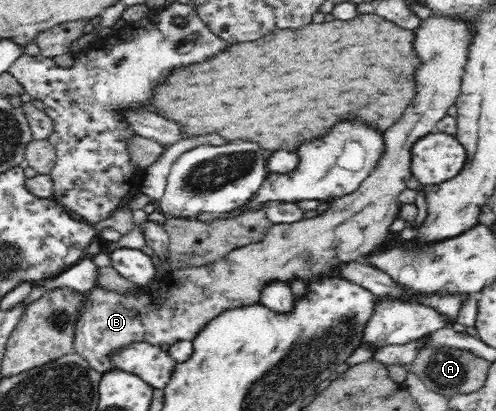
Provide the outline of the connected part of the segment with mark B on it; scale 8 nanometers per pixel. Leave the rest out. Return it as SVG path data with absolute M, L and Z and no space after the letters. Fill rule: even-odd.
M430 16L422 20L414 34L416 34L414 52L420 60L418 68L414 70L416 94L414 94L410 106L406 108L404 116L392 128L388 128L384 132L384 143L386 143L384 156L380 158L376 170L370 174L367 180L362 182L358 190L330 202L330 206L320 215L302 219L300 222L292 222L292 224L273 225L261 242L242 246L240 249L228 253L224 258L208 264L208 266L170 272L157 292L152 292L152 299L141 290L138 295L134 295L133 292L126 292L126 295L122 295L119 292L108 291L98 285L94 286L92 290L86 291L89 300L82 317L76 324L75 351L86 359L94 370L101 373L110 371L109 354L118 347L123 347L134 341L146 341L158 346L179 340L191 342L208 321L216 318L218 314L222 314L224 310L260 303L262 287L268 281L278 279L287 283L291 278L298 277L306 284L306 282L318 277L335 275L334 270L336 270L337 264L360 260L360 257L379 249L390 231L393 220L399 216L401 210L400 194L407 190L406 183L413 177L411 174L412 147L420 138L437 132L435 128L438 121L447 115L448 108L455 105L457 96L460 94L471 30L469 24L463 20L457 20L457 18L448 20L447 18Z

